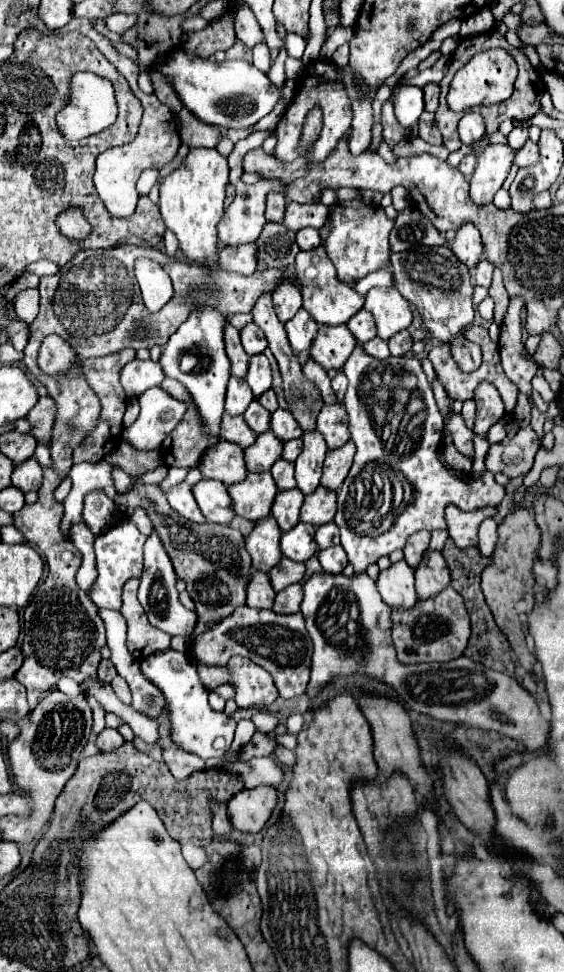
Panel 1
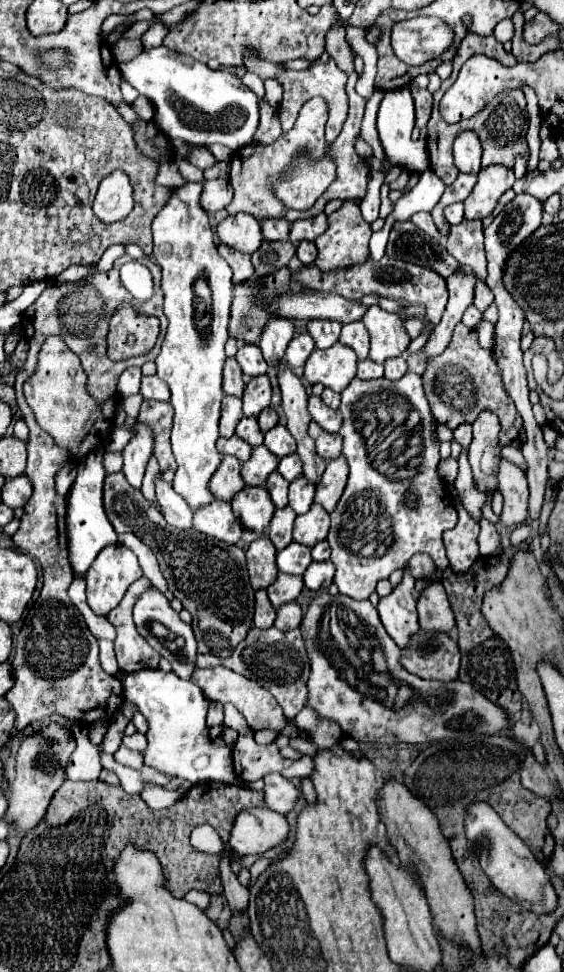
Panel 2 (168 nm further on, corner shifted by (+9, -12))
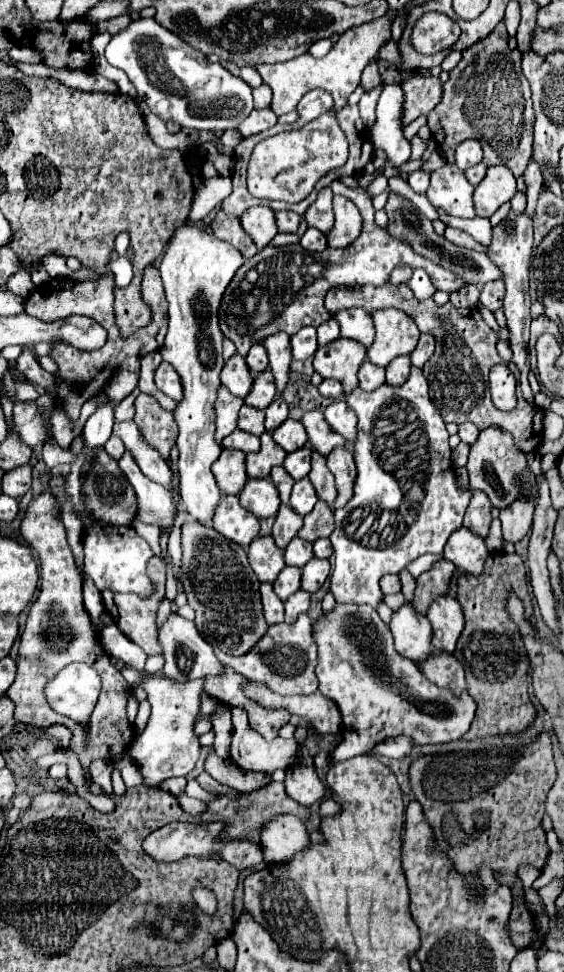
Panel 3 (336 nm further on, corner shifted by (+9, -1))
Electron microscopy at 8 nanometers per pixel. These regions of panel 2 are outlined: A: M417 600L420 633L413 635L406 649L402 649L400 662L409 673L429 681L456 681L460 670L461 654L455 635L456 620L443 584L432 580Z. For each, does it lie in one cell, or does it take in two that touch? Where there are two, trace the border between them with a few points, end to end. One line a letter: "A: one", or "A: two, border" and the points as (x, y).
A: two, border (420, 630), (436, 632), (452, 635)

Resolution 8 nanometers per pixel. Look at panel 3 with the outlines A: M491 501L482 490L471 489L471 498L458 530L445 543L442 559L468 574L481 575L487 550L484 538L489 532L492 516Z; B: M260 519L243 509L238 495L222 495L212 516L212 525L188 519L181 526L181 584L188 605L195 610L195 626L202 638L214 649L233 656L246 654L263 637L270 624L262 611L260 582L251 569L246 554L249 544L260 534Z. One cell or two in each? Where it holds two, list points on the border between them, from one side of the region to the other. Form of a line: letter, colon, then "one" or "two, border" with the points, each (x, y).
A: two, border (461, 525), (468, 527), (483, 539)
B: two, border (211, 526), (232, 541), (239, 543), (245, 549)

